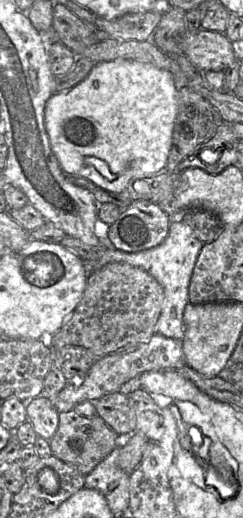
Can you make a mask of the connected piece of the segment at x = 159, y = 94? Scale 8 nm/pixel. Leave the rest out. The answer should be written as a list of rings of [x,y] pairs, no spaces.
[[[116,59],[114,61],[96,63],[88,76],[72,89],[54,93],[46,103],[44,120],[52,151],[64,173],[84,177],[110,194],[119,194],[127,188],[130,182],[134,182],[137,179],[150,178],[166,168],[178,109],[179,92],[169,71],[158,68],[150,63]]]

